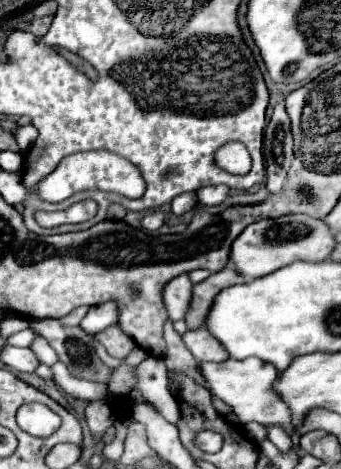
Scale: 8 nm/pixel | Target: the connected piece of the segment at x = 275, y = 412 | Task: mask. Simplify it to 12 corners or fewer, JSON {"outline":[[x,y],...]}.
{"outline":[[258,358],[202,362],[208,390],[242,424],[280,424],[290,410],[274,394],[278,370]]}

